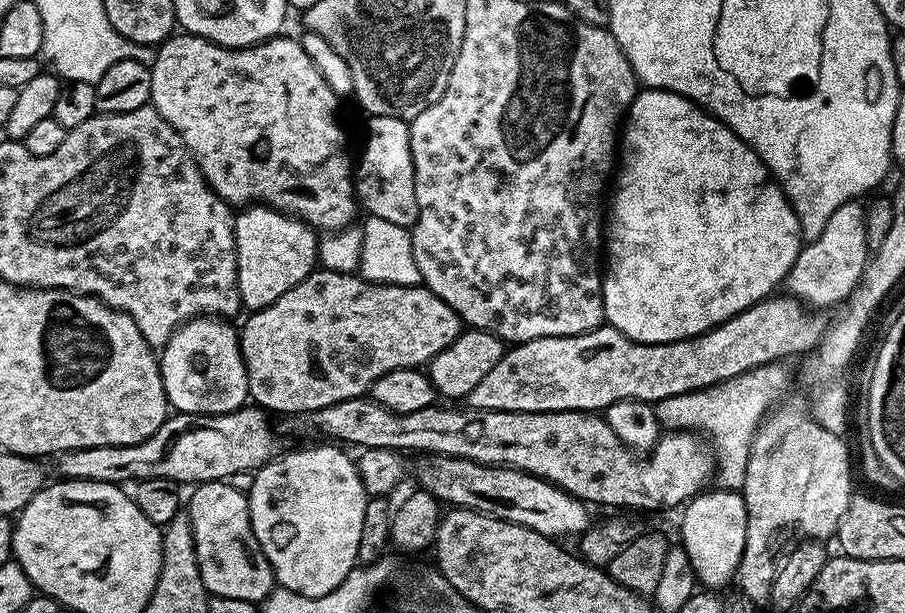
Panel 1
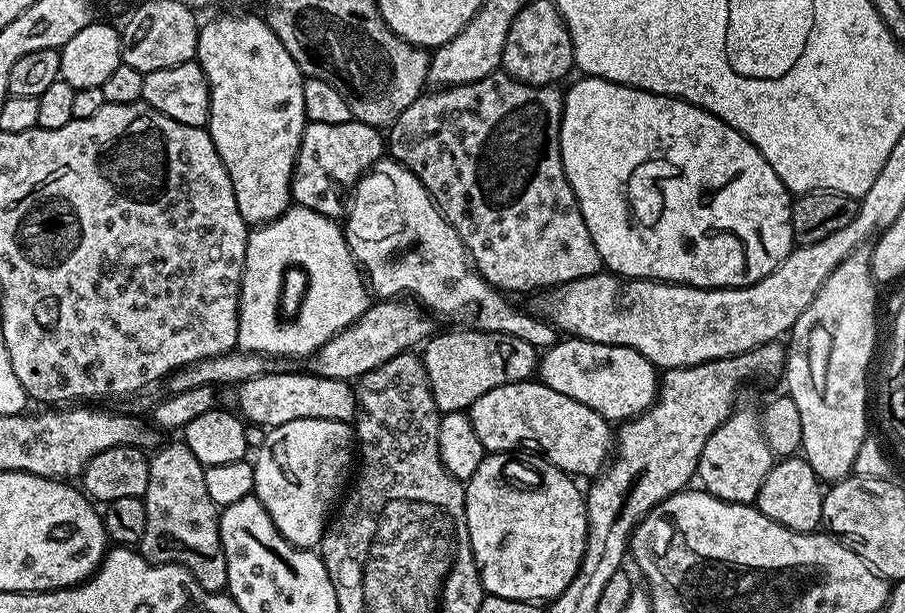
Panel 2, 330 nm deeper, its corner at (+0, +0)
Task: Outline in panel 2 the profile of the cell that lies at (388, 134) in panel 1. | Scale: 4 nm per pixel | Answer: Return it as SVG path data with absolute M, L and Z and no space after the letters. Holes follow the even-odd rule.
M350 119L341 124L305 123L296 166L292 169L293 201L301 208L309 208L324 216L343 217L346 190L351 189L369 168L373 168L385 152L386 140L381 129L361 120Z

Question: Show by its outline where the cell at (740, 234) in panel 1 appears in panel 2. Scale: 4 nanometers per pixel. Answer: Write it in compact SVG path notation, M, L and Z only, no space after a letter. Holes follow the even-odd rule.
M584 76L577 84L570 85L564 92L564 109L560 119L560 157L566 178L578 198L578 206L582 210L586 230L590 230L590 238L594 238L594 246L598 246L598 254L604 260L604 268L609 272L615 272L618 276L627 276L633 280L663 280L670 284L689 284L692 288L745 288L775 272L777 266L786 259L794 247L792 238L793 197L782 182L782 178L778 178L778 174L774 174L774 166L770 166L770 162L766 162L766 158L762 158L759 149L754 147L738 130L734 130L729 124L722 122L704 108L694 106L689 100L677 100L674 96L659 96L641 88L632 88L628 84L615 84L597 76Z

